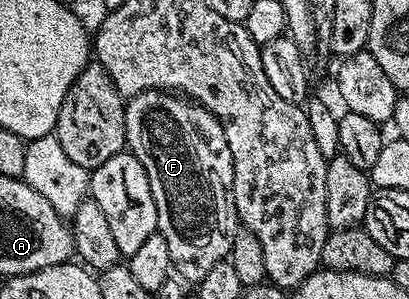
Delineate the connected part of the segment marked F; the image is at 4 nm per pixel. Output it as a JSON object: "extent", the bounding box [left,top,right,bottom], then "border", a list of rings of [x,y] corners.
{"extent":[125,89,241,282],"border":[[[150,89],[126,102],[125,135],[126,148],[145,167],[145,175],[149,175],[153,203],[157,203],[157,231],[169,245],[174,272],[184,282],[201,282],[217,263],[230,258],[235,232],[241,227],[233,195],[233,155],[221,123],[203,105],[171,91]]]}

